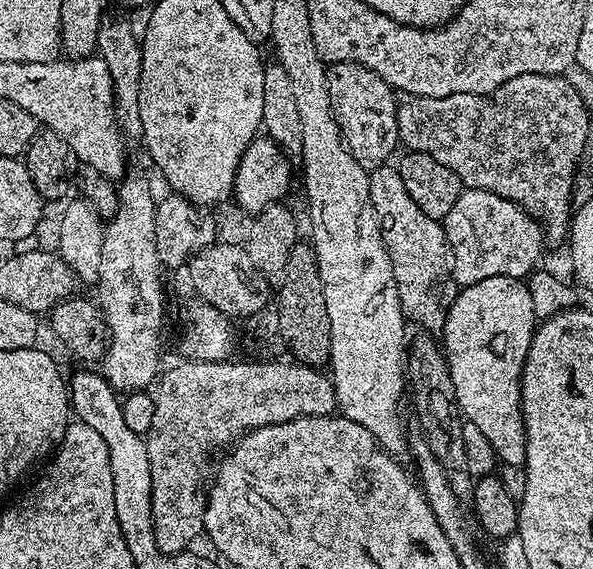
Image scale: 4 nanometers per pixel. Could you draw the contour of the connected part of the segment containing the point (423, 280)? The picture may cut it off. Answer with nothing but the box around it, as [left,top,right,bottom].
[368,166,458,333]

